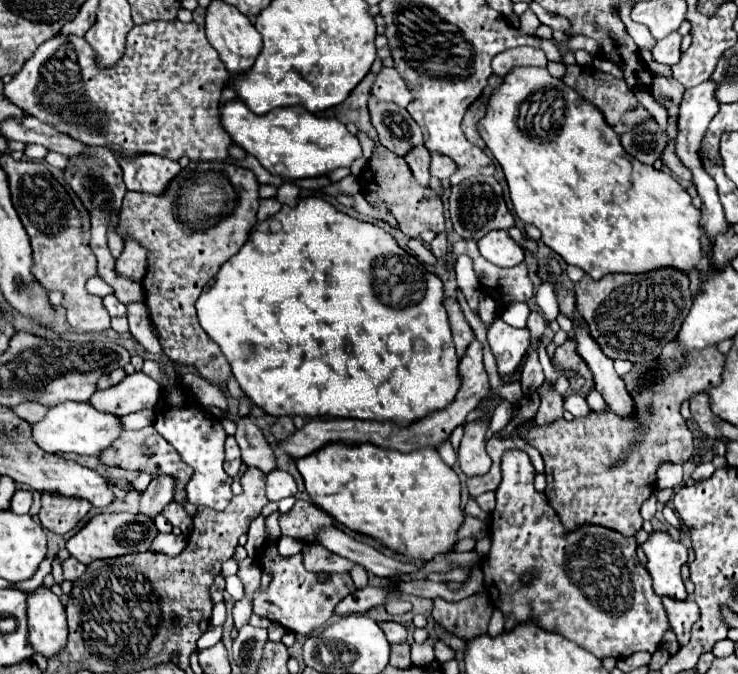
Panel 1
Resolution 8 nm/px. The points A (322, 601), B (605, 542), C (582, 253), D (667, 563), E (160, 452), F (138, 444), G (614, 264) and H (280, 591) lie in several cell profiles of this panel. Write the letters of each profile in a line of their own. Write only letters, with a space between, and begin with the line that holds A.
A H
B
C G
D
E F

